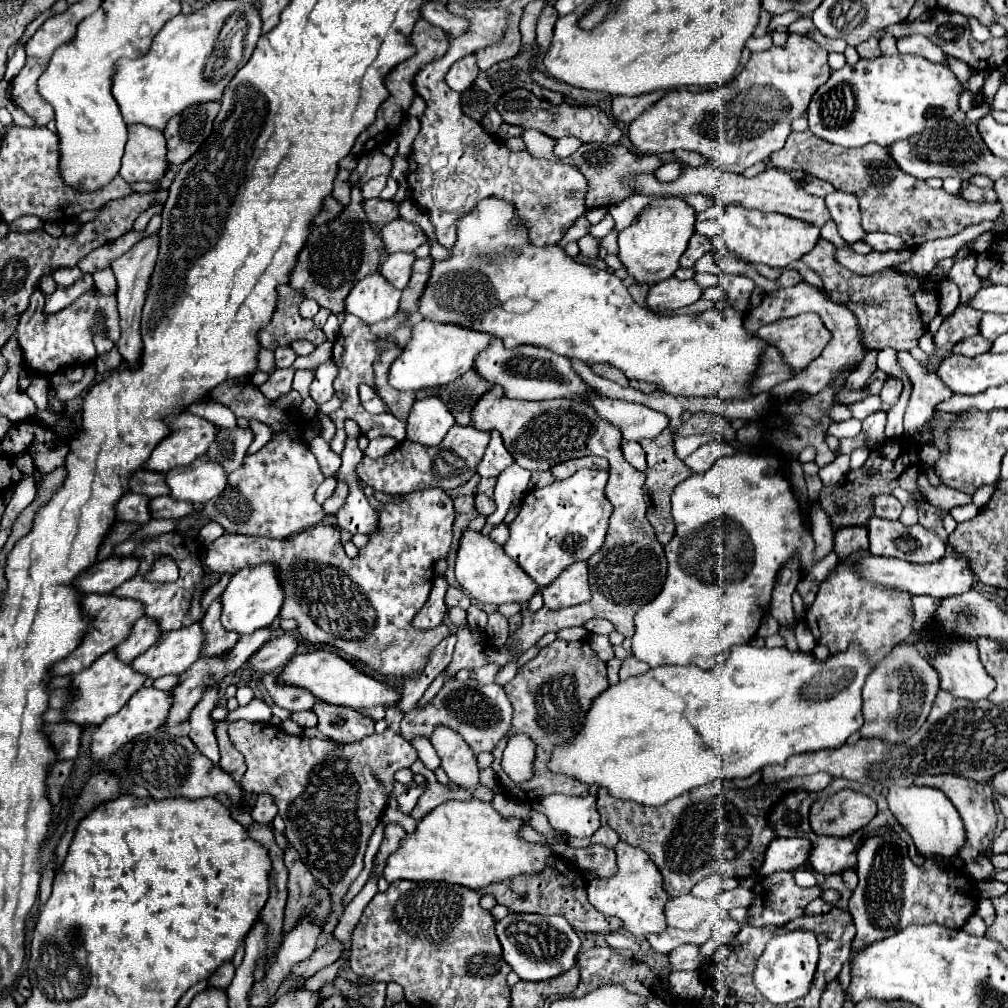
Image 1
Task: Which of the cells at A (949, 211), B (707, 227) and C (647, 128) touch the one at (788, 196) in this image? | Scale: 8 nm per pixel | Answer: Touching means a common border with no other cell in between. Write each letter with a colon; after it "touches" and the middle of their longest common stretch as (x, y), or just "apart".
A: touches (781, 169)
B: apart
C: touches (723, 170)

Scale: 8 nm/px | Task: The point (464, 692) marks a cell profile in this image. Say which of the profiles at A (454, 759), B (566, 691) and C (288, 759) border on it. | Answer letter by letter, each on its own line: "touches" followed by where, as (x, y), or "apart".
A: touches (458, 734)
B: touches (512, 709)
C: touches (405, 738)

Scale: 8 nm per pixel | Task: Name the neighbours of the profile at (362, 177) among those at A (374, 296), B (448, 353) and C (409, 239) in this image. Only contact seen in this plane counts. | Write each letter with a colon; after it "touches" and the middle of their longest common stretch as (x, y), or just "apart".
A: apart
B: apart
C: apart

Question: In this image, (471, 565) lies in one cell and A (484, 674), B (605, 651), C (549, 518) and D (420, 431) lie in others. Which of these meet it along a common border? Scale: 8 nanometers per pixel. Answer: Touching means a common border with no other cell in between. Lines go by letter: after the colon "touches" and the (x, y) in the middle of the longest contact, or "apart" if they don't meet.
A: apart
B: apart
C: touches (520, 567)
D: apart

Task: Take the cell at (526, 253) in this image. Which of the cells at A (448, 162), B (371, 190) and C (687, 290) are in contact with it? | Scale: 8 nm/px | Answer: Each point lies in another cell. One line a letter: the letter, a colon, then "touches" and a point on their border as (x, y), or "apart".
A: touches (514, 216)
B: apart
C: touches (657, 312)

